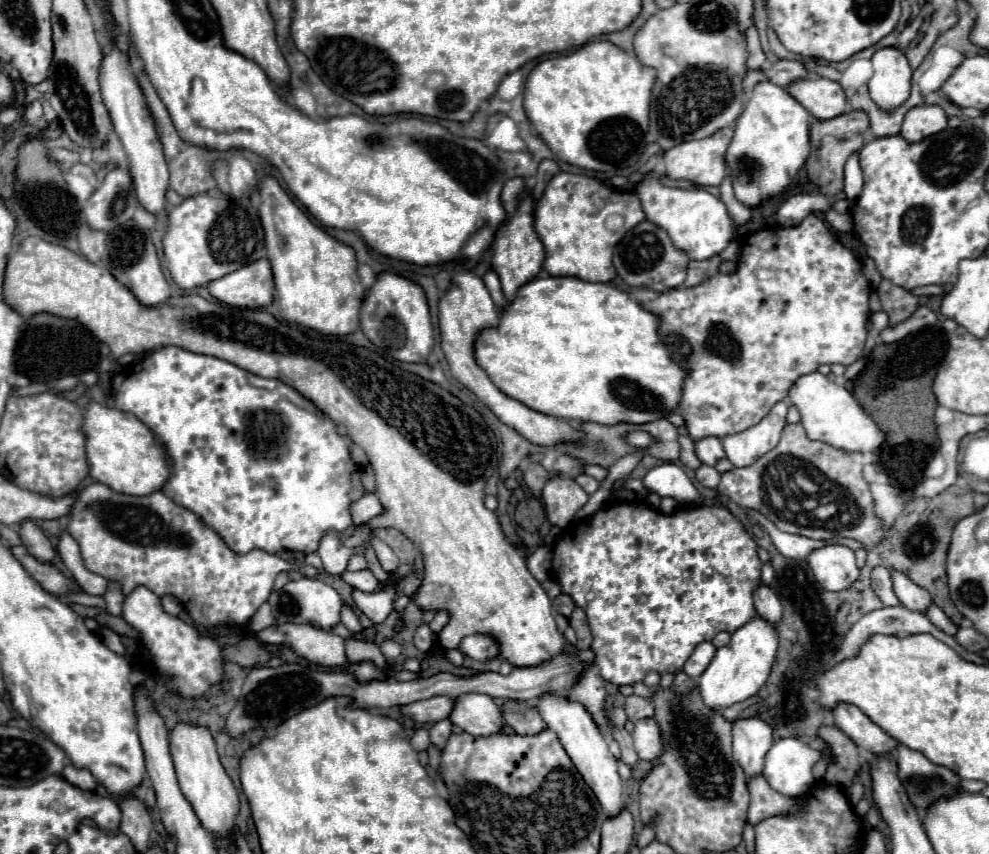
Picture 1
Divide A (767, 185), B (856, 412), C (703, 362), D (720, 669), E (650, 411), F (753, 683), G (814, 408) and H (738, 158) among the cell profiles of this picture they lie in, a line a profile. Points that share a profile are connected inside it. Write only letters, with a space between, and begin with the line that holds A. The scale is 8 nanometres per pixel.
A H
B G
C
D F
E

